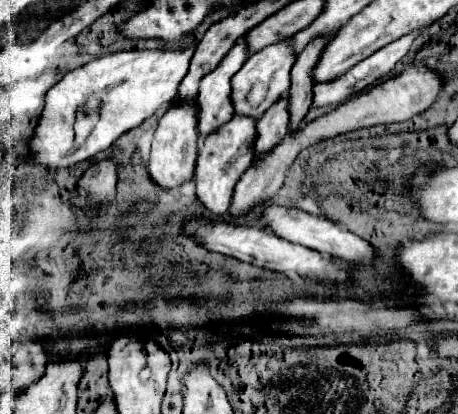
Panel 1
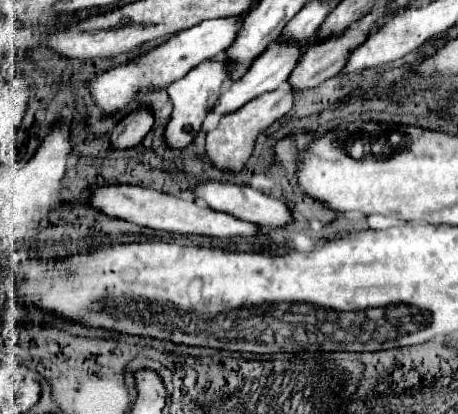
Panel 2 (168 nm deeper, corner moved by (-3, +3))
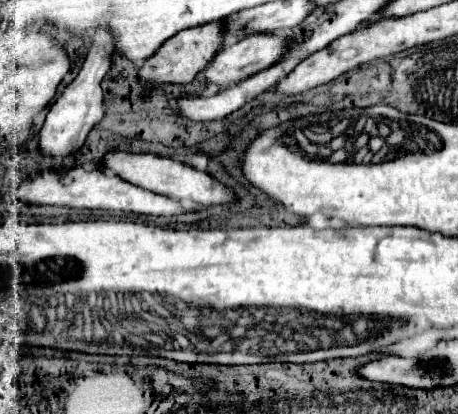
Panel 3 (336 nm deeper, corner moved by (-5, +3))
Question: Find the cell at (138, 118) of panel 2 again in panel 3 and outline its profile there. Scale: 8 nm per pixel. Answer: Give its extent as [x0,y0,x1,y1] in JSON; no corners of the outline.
[138,21,222,87]

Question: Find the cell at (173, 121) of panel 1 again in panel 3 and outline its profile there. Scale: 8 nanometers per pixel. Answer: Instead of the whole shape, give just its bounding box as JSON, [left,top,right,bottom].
[202,35,288,89]

